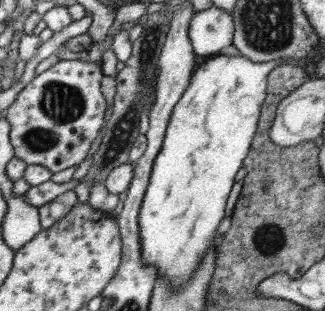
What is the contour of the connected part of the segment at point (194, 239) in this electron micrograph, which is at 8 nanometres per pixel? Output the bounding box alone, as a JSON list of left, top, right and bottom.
[139,54,285,293]

